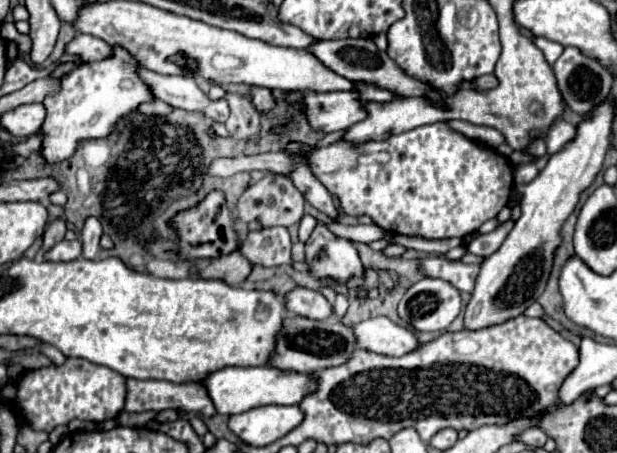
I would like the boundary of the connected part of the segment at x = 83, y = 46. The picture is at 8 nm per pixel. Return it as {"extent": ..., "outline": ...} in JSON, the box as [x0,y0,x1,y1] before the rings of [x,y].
{"extent":[65,33,113,61],"outline":[[[79,33],[67,45],[65,51],[81,55],[83,61],[101,61],[101,59],[107,59],[113,55],[113,49],[105,41],[101,41],[99,37],[93,37],[93,35],[83,35],[83,33]]]}

